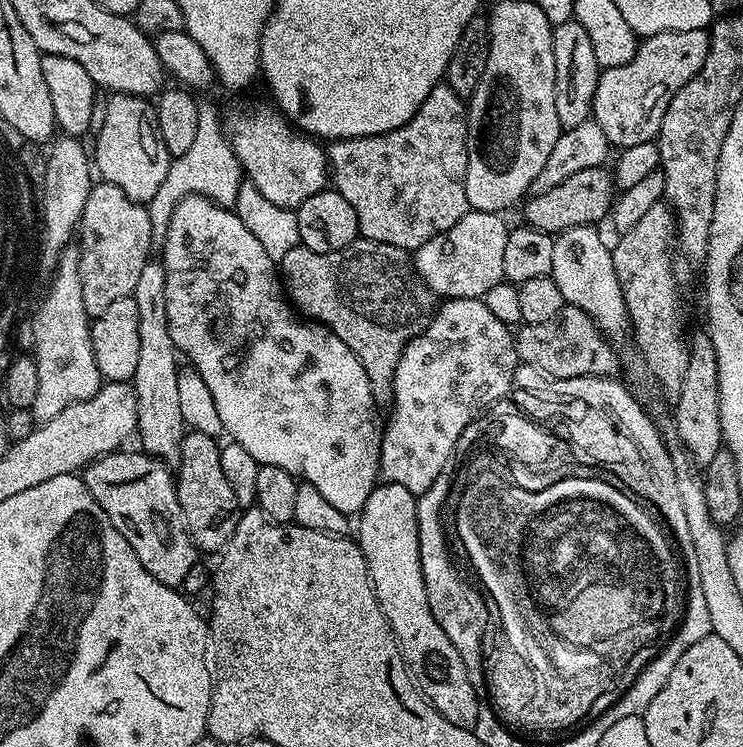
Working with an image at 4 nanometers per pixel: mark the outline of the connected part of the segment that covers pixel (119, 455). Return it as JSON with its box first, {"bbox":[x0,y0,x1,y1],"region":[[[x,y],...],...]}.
{"bbox":[82,450,198,589],"region":[[[117,450],[93,460],[83,469],[82,479],[98,506],[102,506],[106,518],[110,518],[114,530],[130,542],[134,554],[138,554],[138,562],[158,582],[179,589],[190,566],[198,563],[198,549],[190,538],[178,503],[176,477],[165,461],[143,450],[135,451]]]}

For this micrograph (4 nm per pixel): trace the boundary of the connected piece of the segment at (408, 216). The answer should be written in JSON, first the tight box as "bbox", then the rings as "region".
{"bbox":[327,82,470,250],"region":[[[441,82],[437,84],[434,90],[430,90],[430,94],[426,98],[426,102],[422,102],[422,106],[414,114],[414,118],[410,122],[406,122],[402,126],[398,126],[389,132],[383,132],[377,136],[359,136],[358,138],[350,138],[349,140],[335,141],[327,149],[328,162],[330,165],[330,180],[334,185],[335,191],[342,194],[342,198],[346,198],[346,202],[350,202],[350,206],[354,206],[354,214],[358,214],[358,226],[360,227],[360,236],[365,240],[377,240],[383,244],[390,246],[398,246],[405,250],[415,250],[421,248],[426,242],[430,242],[430,238],[442,236],[445,232],[450,231],[470,211],[468,199],[466,198],[466,170],[468,169],[468,114],[466,111],[465,101],[454,91],[448,87],[447,83]]]}

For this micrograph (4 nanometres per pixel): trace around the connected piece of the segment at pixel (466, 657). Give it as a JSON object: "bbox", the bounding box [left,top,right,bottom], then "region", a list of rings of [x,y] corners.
{"bbox":[416,477,488,694],"region":[[[440,477],[434,480],[429,490],[419,493],[416,501],[416,517],[418,518],[418,546],[422,562],[422,578],[426,586],[426,598],[430,602],[430,610],[434,614],[434,622],[442,626],[446,638],[450,638],[454,650],[458,650],[458,658],[462,658],[462,666],[466,666],[466,674],[470,678],[470,686],[474,686],[477,694],[486,688],[486,663],[484,664],[484,631],[488,628],[488,608],[484,600],[460,577],[458,569],[452,565],[450,545],[440,538],[440,527],[437,519],[437,508],[447,493],[446,484]]]}

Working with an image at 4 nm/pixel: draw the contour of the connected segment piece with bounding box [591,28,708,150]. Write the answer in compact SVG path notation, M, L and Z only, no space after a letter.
M705 29L659 32L639 41L634 58L626 66L603 69L594 94L591 119L602 126L609 145L623 150L659 136L666 106L702 70L707 53Z

